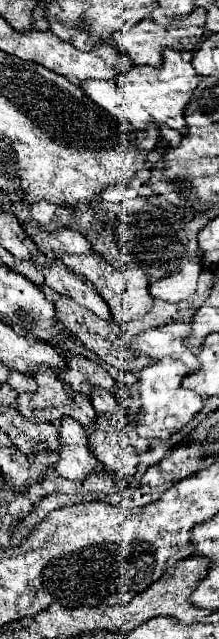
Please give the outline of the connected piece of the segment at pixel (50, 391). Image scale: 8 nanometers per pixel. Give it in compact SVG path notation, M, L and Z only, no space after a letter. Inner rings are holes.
M38 370L38 374L32 374L32 376L38 384L38 390L34 394L20 394L18 396L18 412L26 420L30 420L30 422L48 422L48 424L58 426L62 418L70 416L78 424L82 424L84 428L94 428L96 426L96 414L94 414L94 408L92 408L88 396L76 394L66 384L62 384L58 380L58 376L54 374L54 370Z

